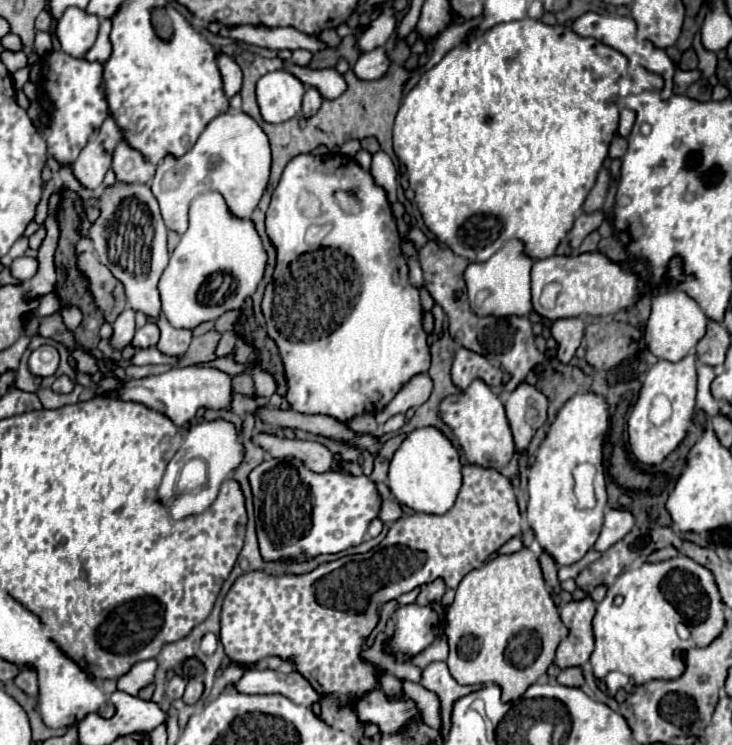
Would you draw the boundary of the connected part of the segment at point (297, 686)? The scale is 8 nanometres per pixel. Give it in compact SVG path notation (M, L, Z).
M252 667L236 683L236 689L240 693L280 693L304 707L312 707L322 699L322 693L314 691L314 687L310 687L310 683L292 667L276 671L260 671Z

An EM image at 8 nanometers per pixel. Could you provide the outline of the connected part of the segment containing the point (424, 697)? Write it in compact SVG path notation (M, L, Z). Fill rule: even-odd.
M404 683L404 695L414 699L422 717L424 717L424 723L432 729L440 729L440 715L438 715L438 695L434 695L432 691L426 691L422 685L416 685L416 683Z

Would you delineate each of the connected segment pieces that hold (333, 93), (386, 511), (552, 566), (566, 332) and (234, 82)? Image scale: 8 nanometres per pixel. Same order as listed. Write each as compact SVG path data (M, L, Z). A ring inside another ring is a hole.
M284 61L284 69L290 71L292 75L296 75L304 85L316 87L322 93L324 99L336 99L348 87L346 81L342 79L342 75L336 69L320 69L320 71L314 71L310 67L298 67L292 61Z
M386 499L386 501L382 501L380 519L382 519L384 523L394 523L394 521L398 521L400 517L402 517L402 507L400 507L398 501L394 501L394 499Z
M546 551L540 553L540 567L542 567L542 571L544 571L544 581L546 581L546 585L548 585L550 589L558 587L558 577L556 577L558 565L554 563L554 559L552 559Z
M570 317L570 319L556 319L552 321L552 337L558 341L558 360L561 363L568 363L582 337L584 337L584 319L582 317Z
M220 55L218 57L218 67L222 73L222 81L224 81L224 91L228 97L236 95L242 87L242 71L236 65L236 61L230 55Z

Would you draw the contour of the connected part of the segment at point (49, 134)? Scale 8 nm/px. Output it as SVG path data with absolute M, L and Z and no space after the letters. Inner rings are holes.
M50 51L44 57L44 65L46 65L46 73L40 79L40 87L42 87L42 97L46 99L46 109L48 109L48 123L44 127L44 139L48 143L48 155L54 157L60 165L70 165L74 163L74 159L78 157L78 153L84 149L84 145L88 143L88 137L92 135L94 129L98 129L102 125L102 121L108 117L108 103L106 97L102 93L102 63L94 61L86 61L86 59L74 59L62 51Z

